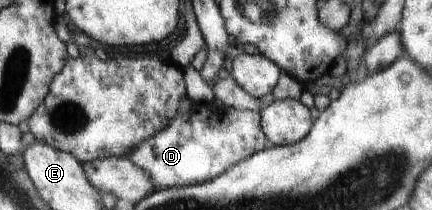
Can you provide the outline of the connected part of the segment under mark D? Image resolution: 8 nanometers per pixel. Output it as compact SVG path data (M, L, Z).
M192 102L188 110L180 110L180 114L172 120L170 127L166 127L166 130L159 132L156 136L153 135L150 140L144 140L139 147L136 147L128 160L132 160L140 168L144 168L148 172L148 176L152 176L157 189L160 190L208 183L211 179L214 180L218 176L222 176L224 172L230 171L242 160L255 155L256 152L264 151L264 148L270 146L267 136L263 132L261 113L234 108L216 116L216 105L214 102L200 106L200 103Z

